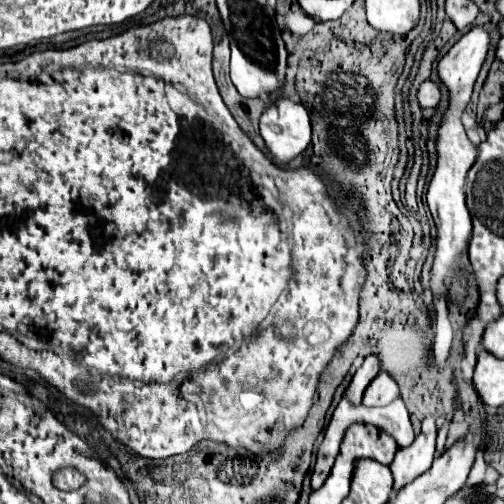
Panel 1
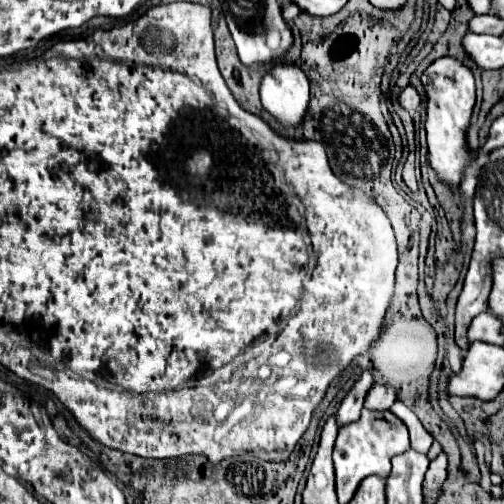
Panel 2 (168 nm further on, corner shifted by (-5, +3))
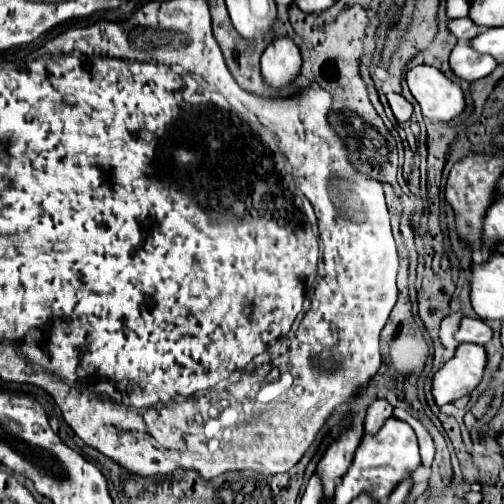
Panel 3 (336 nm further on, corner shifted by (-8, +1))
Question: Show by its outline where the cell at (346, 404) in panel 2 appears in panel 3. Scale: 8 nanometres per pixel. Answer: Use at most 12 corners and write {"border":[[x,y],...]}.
{"border":[[350,428],[318,462],[318,478],[328,500],[348,472],[362,434]]}

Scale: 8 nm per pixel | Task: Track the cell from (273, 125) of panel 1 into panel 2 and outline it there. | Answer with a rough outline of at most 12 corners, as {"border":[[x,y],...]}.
{"border":[[277,64],[261,82],[263,108],[297,128],[309,106],[309,80]]}

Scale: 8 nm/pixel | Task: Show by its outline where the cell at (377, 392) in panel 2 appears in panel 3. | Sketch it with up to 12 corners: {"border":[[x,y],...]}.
{"border":[[386,400],[370,404],[364,432],[376,434],[392,418],[392,406]]}

